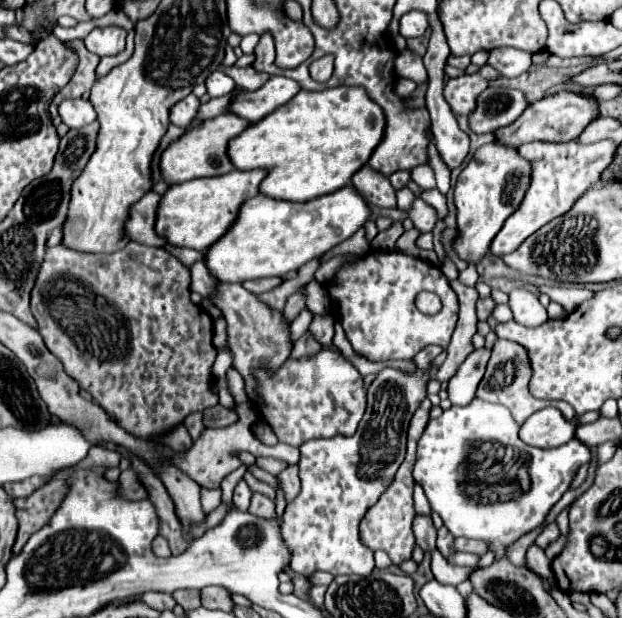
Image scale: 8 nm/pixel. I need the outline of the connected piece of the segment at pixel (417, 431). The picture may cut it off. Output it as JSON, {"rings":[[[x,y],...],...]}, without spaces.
{"rings":[[[424,399],[412,421],[410,421],[410,429],[408,429],[408,451],[406,451],[406,459],[404,463],[400,465],[398,473],[396,473],[396,479],[392,481],[392,485],[386,489],[386,493],[380,497],[380,501],[366,513],[366,517],[362,519],[360,523],[360,537],[362,537],[362,543],[366,543],[370,549],[384,549],[392,563],[398,565],[406,559],[412,557],[412,547],[416,543],[414,539],[414,533],[412,533],[412,519],[416,515],[414,511],[414,501],[412,501],[412,487],[414,487],[414,477],[412,477],[412,467],[414,467],[414,457],[416,457],[416,443],[428,423],[428,413],[430,413],[430,401]]]}

